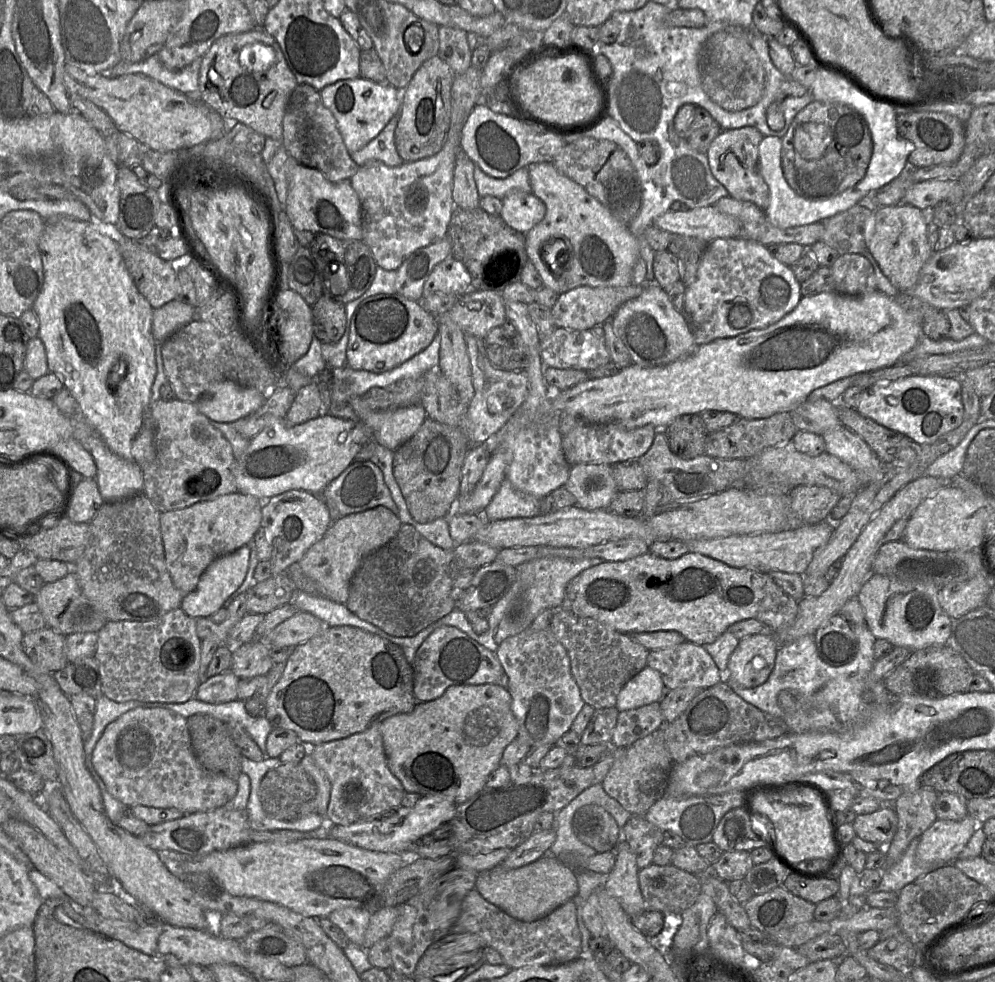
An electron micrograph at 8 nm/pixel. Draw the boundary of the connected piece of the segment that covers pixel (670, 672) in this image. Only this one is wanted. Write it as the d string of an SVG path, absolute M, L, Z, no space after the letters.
M683 642L666 650L649 651L647 666L657 670L667 692L674 689L707 689L724 680L703 646Z

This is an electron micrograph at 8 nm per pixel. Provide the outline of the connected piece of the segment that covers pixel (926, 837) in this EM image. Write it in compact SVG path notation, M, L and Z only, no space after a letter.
M970 815L958 821L937 819L919 837L917 859L925 863L952 863L978 827L979 823Z

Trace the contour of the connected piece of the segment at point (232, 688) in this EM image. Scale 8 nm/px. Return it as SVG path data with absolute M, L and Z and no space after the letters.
M226 671L208 677L198 685L194 698L210 704L222 704L238 700L237 686L240 678Z

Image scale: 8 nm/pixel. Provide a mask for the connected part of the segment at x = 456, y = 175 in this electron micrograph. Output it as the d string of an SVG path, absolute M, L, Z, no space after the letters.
M458 152L453 173L453 200L458 208L480 207L481 197L475 184L474 165L465 152Z

